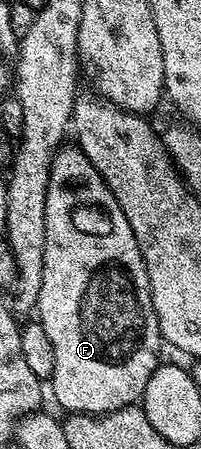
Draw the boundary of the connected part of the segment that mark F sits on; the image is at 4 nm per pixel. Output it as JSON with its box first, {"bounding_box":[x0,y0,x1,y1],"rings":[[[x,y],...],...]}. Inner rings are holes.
{"bounding_box":[37,146,161,416],"rings":[[[78,146],[60,147],[51,160],[45,194],[45,250],[37,322],[53,342],[53,374],[49,392],[67,414],[103,416],[142,401],[143,391],[161,363],[159,323],[153,310],[149,274],[129,226],[93,162]]]}

